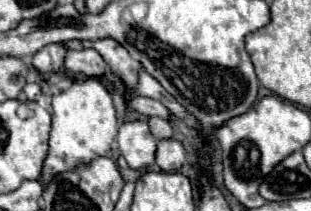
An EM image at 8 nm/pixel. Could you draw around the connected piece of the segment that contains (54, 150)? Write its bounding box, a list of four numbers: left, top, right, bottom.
[44,78,118,182]

